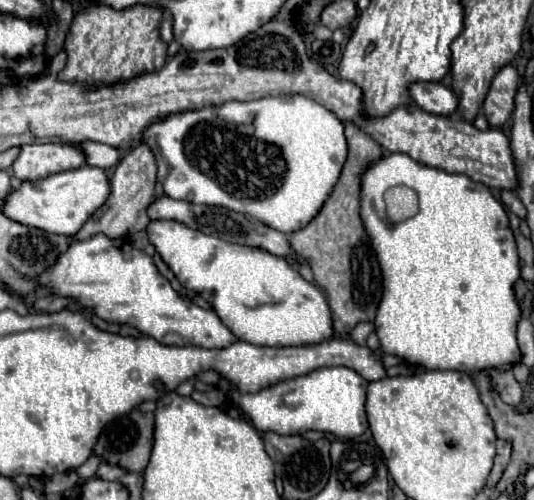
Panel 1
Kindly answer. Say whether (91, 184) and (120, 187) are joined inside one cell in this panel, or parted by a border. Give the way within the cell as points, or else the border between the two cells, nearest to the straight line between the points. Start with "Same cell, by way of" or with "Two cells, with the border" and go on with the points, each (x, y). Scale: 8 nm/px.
Two cells, with the border (96, 213), (100, 210), (100, 207), (104, 206), (104, 203), (108, 200), (108, 195), (110, 195), (111, 193), (110, 174)

